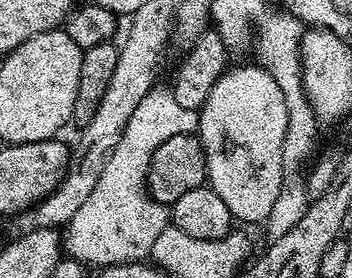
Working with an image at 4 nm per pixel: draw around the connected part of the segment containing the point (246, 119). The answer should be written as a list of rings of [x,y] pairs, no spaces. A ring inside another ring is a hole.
[[[251,62],[241,65],[240,68],[234,68],[223,73],[222,78],[213,86],[203,107],[198,109],[197,135],[207,158],[207,179],[210,188],[225,201],[225,206],[229,206],[231,215],[236,221],[244,220],[247,224],[262,225],[269,210],[273,210],[273,202],[277,202],[277,198],[285,192],[283,188],[285,94],[281,94],[281,86],[277,86],[273,74],[259,67],[258,63]]]

